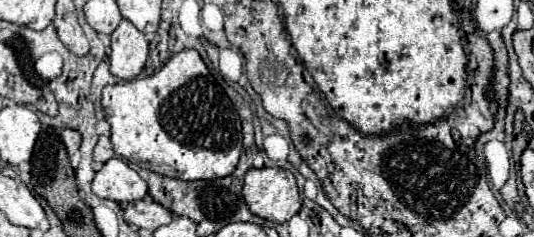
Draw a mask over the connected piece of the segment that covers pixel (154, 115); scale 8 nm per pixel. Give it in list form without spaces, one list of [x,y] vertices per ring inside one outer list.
[[[184,49],[146,79],[108,85],[102,91],[104,117],[112,127],[114,153],[126,161],[182,181],[228,177],[242,153],[240,117],[202,57]]]

